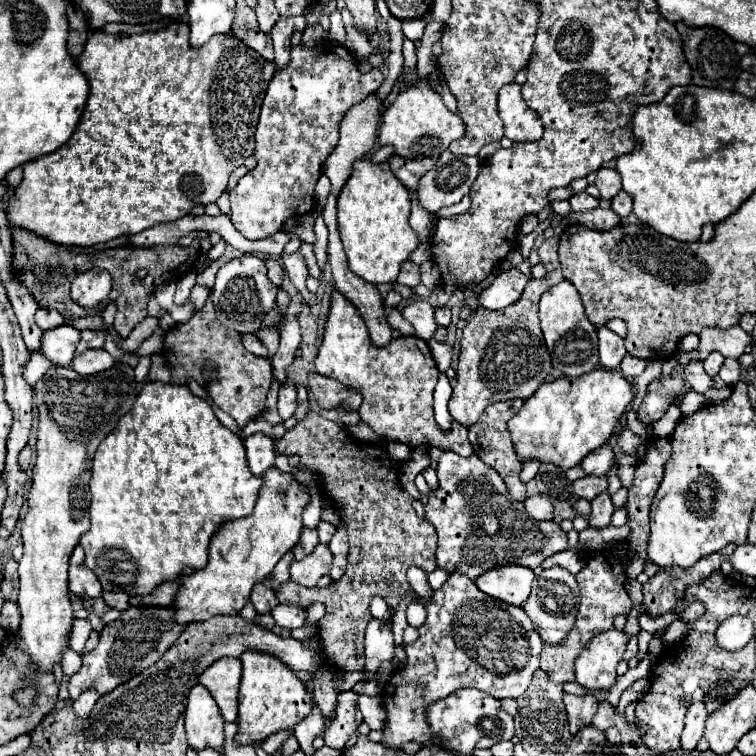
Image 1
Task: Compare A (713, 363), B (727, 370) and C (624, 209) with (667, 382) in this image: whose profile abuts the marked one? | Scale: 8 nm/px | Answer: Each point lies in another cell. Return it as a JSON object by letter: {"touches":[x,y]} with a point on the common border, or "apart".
{"A":"apart","B":"apart","C":"apart"}

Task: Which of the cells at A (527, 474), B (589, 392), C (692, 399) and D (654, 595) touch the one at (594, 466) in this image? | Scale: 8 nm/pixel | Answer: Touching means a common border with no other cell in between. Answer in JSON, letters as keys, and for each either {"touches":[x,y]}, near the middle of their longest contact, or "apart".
{"A":"apart","B":{"touches":[591,451]},"C":"apart","D":"apart"}

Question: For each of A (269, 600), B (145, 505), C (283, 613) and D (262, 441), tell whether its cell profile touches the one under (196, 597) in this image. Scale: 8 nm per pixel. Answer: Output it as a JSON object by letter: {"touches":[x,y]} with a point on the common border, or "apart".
{"A":{"touches":[252,589]},"B":{"touches":[220,527]},"C":"apart","D":{"touches":[267,470]}}

